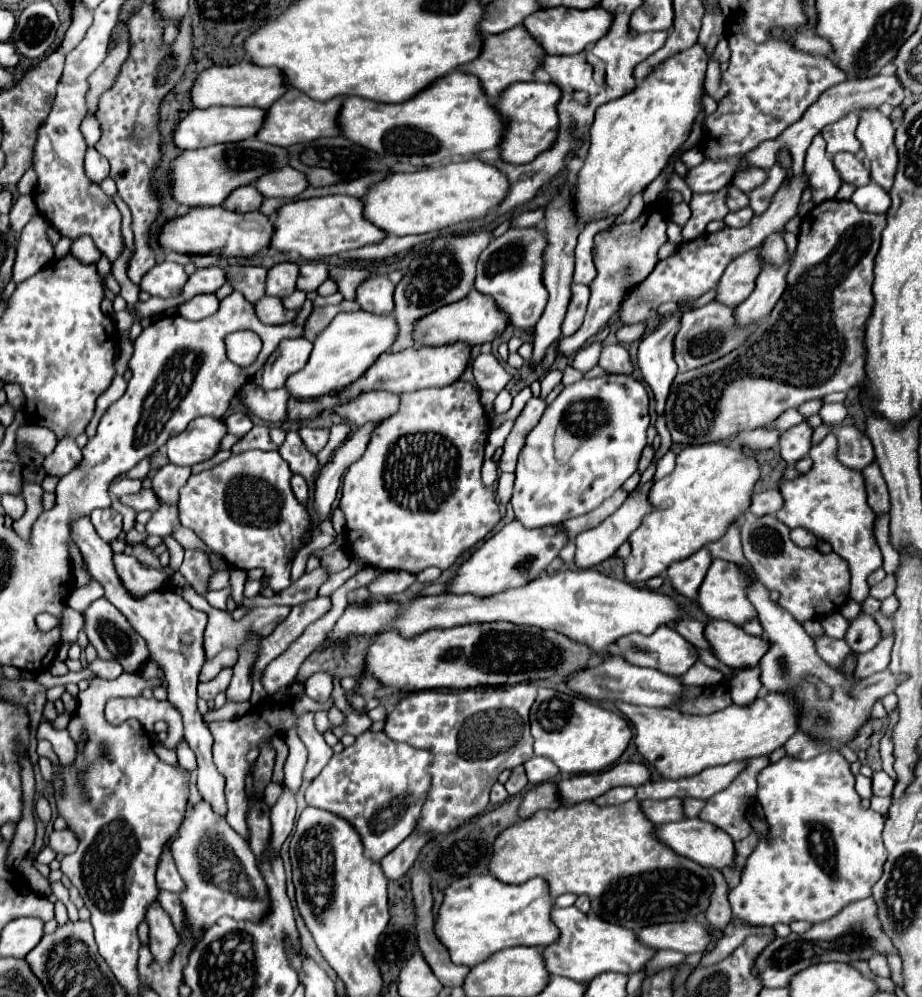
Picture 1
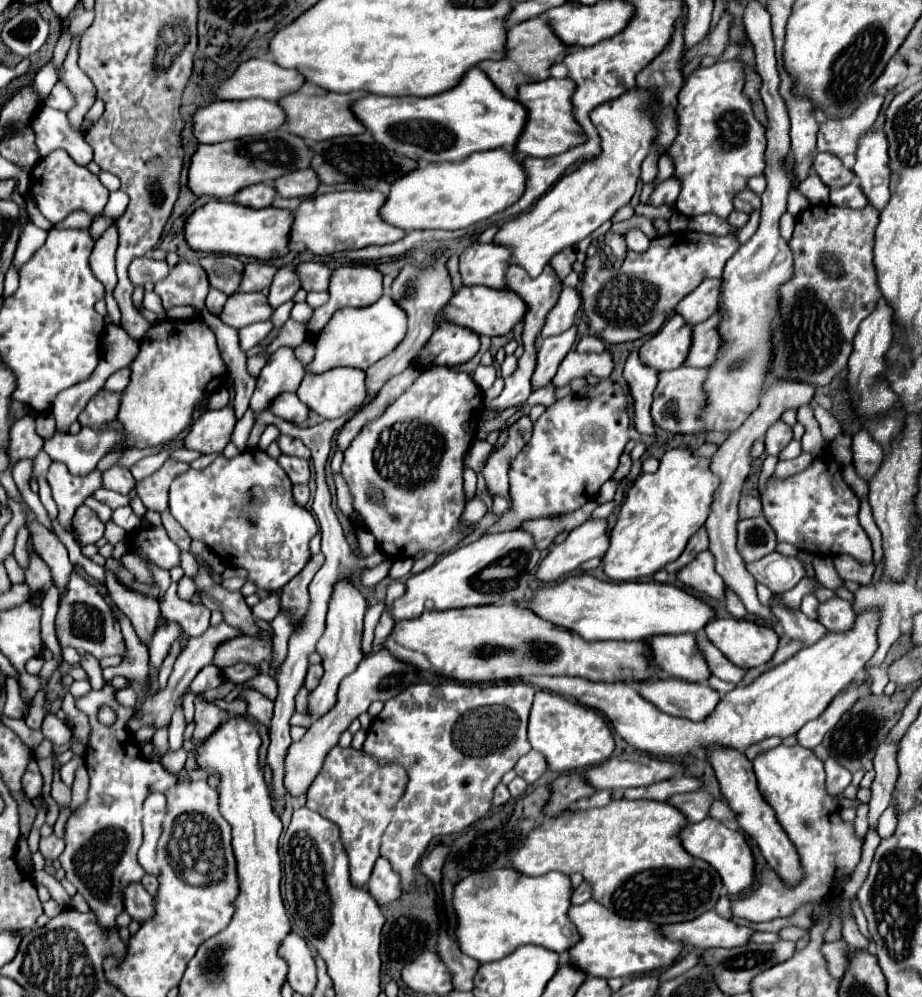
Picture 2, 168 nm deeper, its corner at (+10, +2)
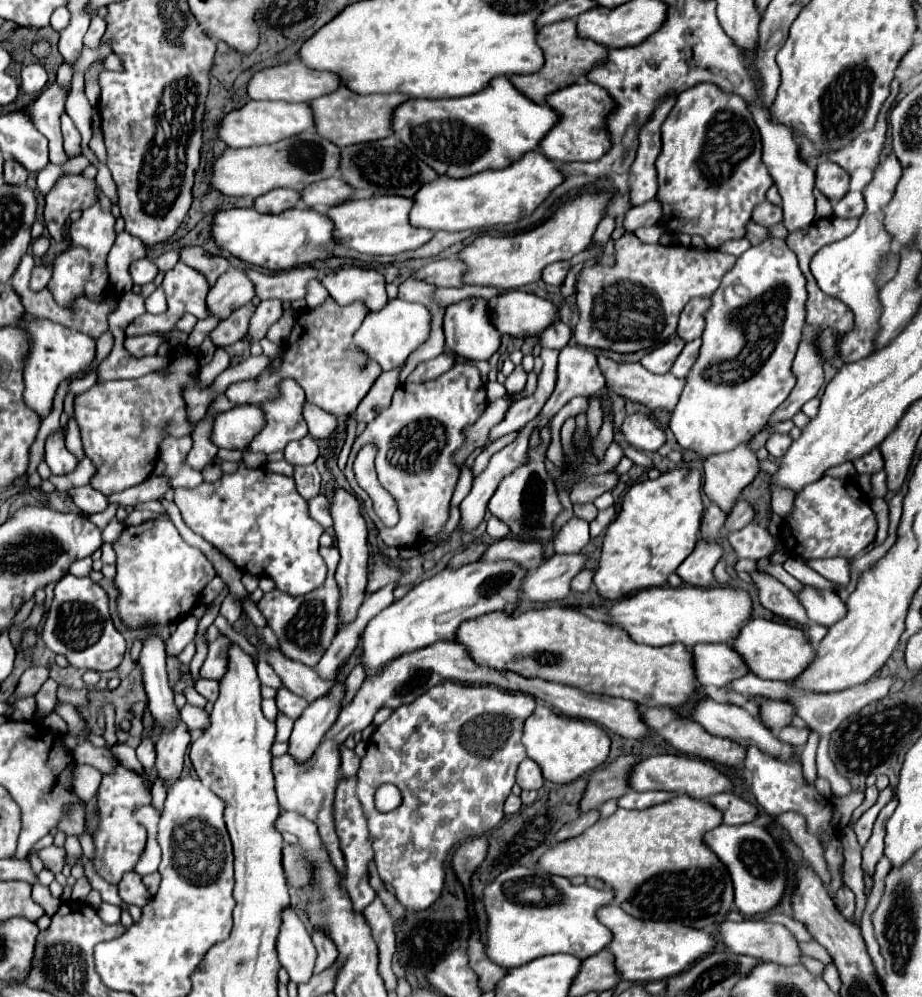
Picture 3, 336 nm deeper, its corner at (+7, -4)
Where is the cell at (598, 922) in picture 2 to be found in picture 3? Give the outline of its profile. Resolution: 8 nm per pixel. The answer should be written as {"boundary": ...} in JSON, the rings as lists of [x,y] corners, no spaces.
{"boundary":[[[607,905],[597,913],[599,921],[607,925],[613,931],[613,941],[609,945],[609,951],[615,955],[617,969],[621,973],[621,979],[625,981],[657,981],[657,979],[669,979],[677,973],[683,973],[693,965],[693,961],[699,961],[703,955],[709,955],[717,939],[703,929],[693,929],[687,925],[677,925],[675,921],[645,921],[635,919],[623,913],[617,905]]]}

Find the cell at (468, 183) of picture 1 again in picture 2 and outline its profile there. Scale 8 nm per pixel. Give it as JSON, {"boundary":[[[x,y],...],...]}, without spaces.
{"boundary":[[[504,149],[474,153],[458,163],[428,163],[428,167],[416,167],[390,185],[380,215],[402,231],[464,229],[516,203],[524,193],[524,181],[526,173],[520,161]]]}

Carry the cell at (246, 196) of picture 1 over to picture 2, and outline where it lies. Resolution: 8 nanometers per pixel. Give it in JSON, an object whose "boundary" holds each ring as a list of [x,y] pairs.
{"boundary":[[[256,183],[256,185],[250,185],[242,191],[238,191],[234,201],[238,201],[244,207],[262,209],[262,207],[270,207],[274,197],[276,197],[276,191],[270,183]]]}

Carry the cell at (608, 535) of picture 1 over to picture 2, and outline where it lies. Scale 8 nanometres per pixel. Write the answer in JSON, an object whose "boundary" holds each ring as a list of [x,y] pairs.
{"boundary":[[[590,519],[584,525],[570,531],[564,543],[552,547],[552,551],[542,559],[536,577],[542,583],[558,581],[566,573],[576,571],[584,561],[600,557],[610,547],[610,533],[606,519]]]}

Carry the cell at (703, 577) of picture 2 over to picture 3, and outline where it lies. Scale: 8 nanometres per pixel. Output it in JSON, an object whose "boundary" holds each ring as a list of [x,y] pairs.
{"boundary":[[[697,541],[693,553],[679,565],[677,575],[683,579],[683,583],[697,585],[697,587],[709,587],[713,585],[713,567],[721,559],[723,549],[719,543],[707,543]]]}

